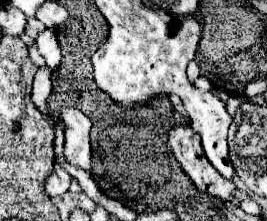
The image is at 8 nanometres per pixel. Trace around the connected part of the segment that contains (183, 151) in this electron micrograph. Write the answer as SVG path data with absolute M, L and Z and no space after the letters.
M174 126L168 134L168 142L170 142L170 148L172 148L176 160L180 162L182 170L192 178L192 182L196 184L196 188L200 192L220 198L224 202L234 198L236 184L232 180L222 178L216 172L216 168L208 162L208 158L204 156L204 150L202 150L200 136L196 136L196 132L192 128Z

